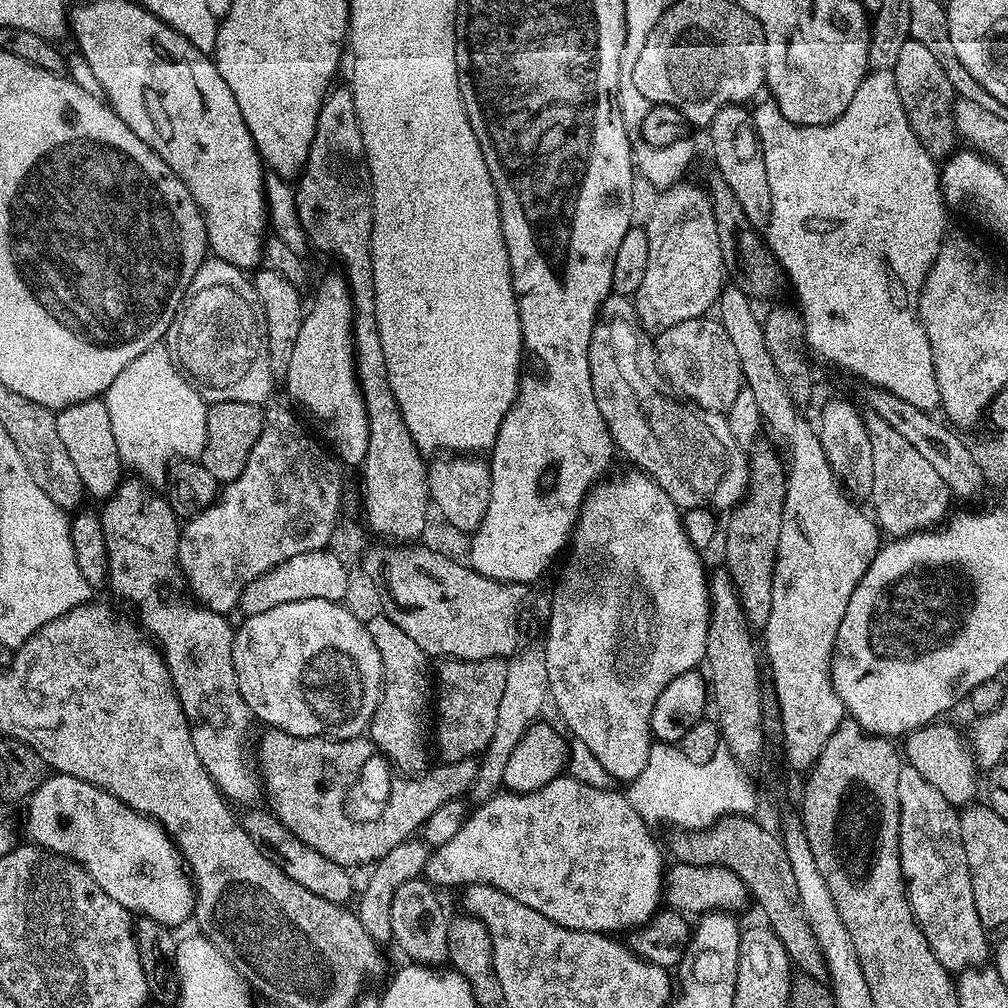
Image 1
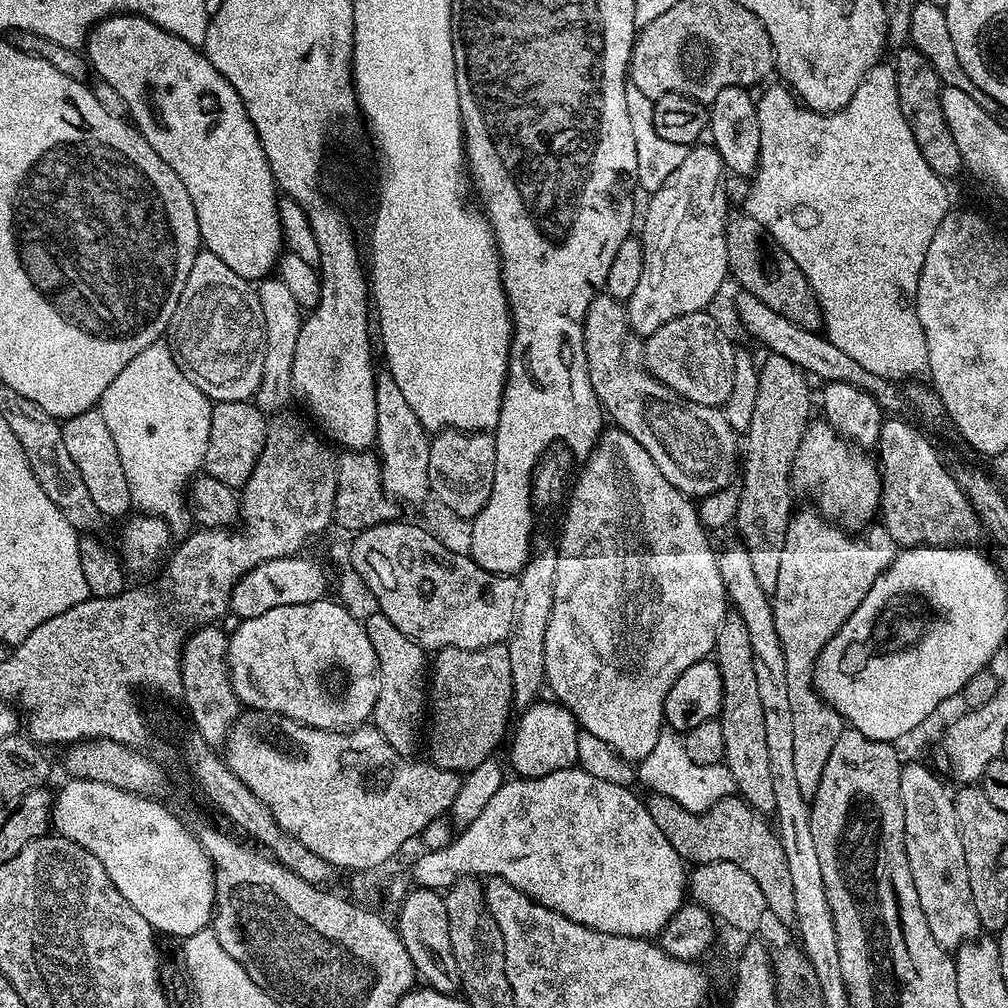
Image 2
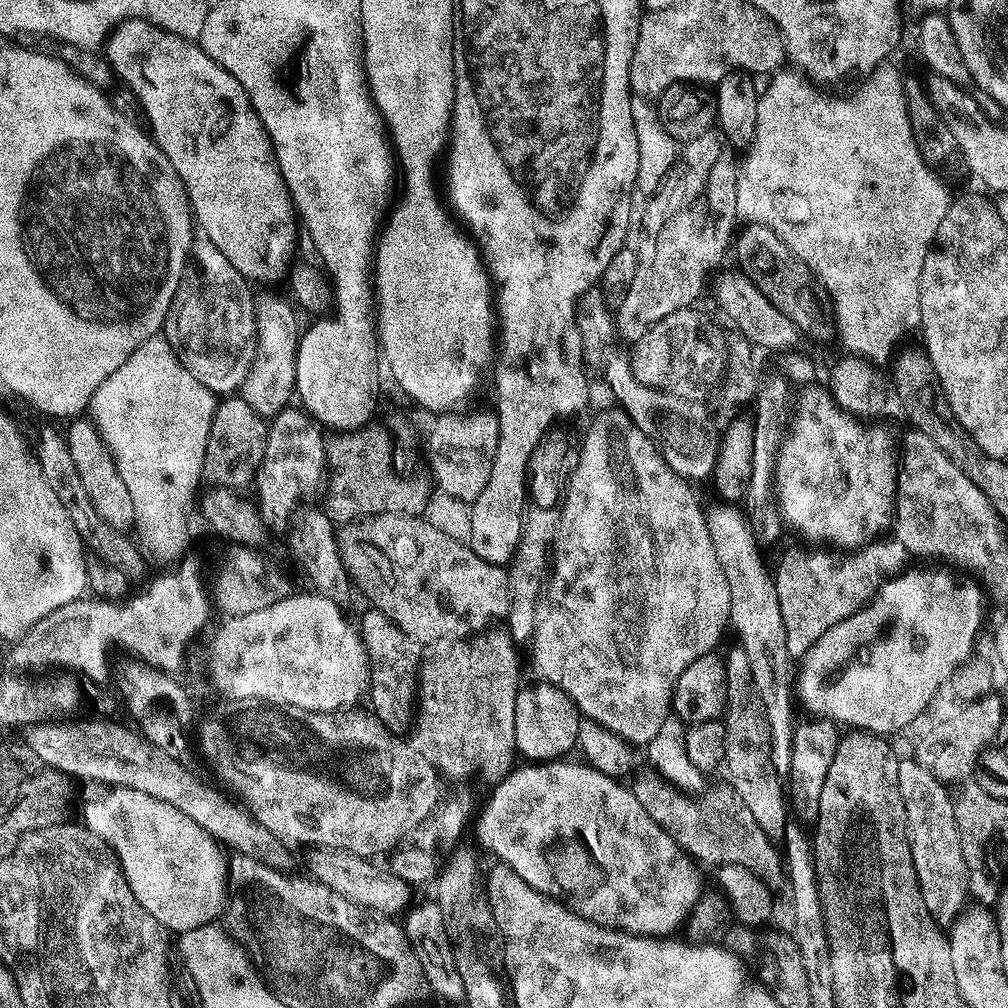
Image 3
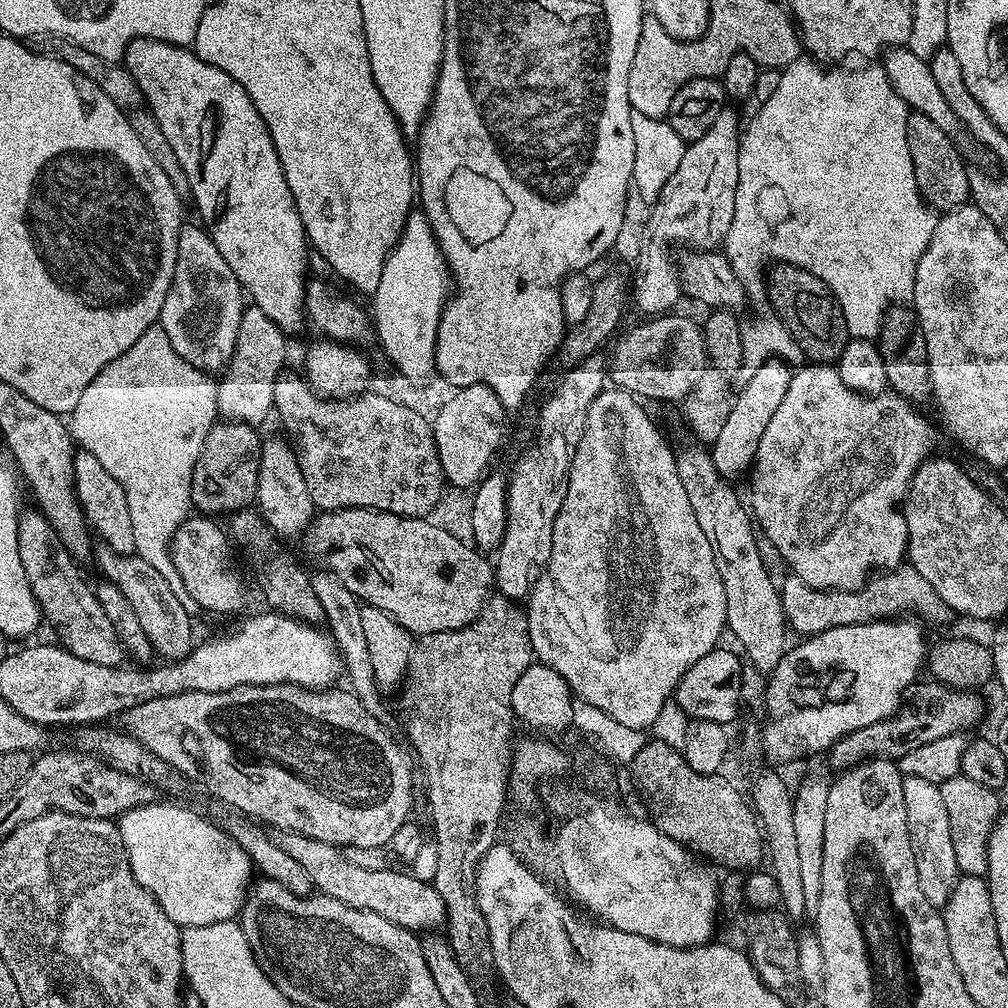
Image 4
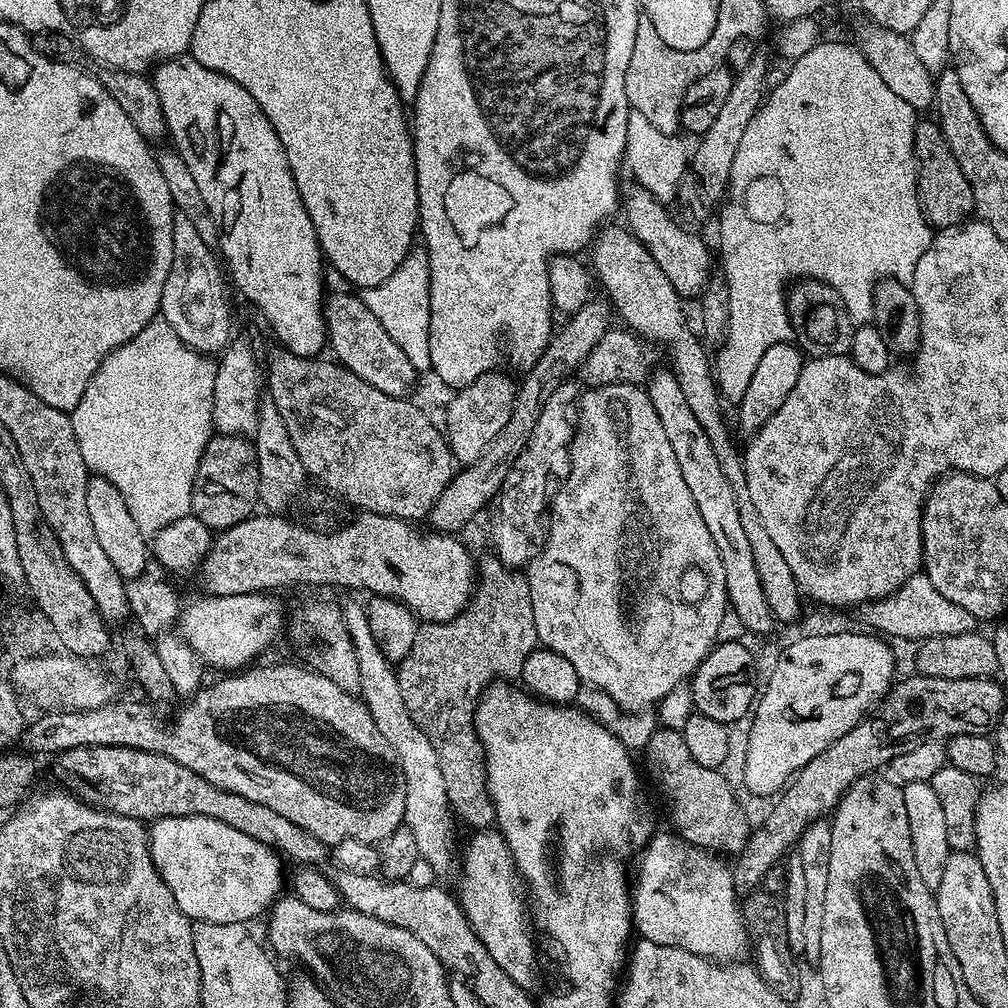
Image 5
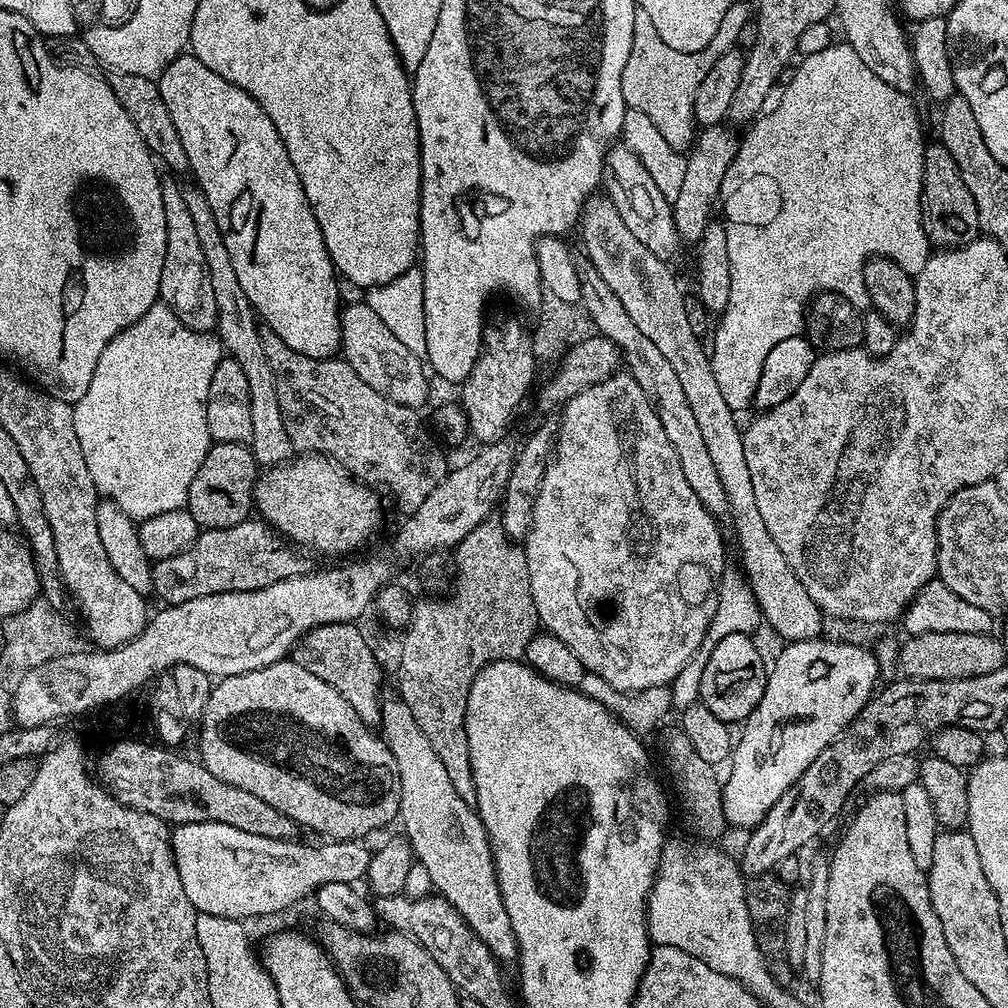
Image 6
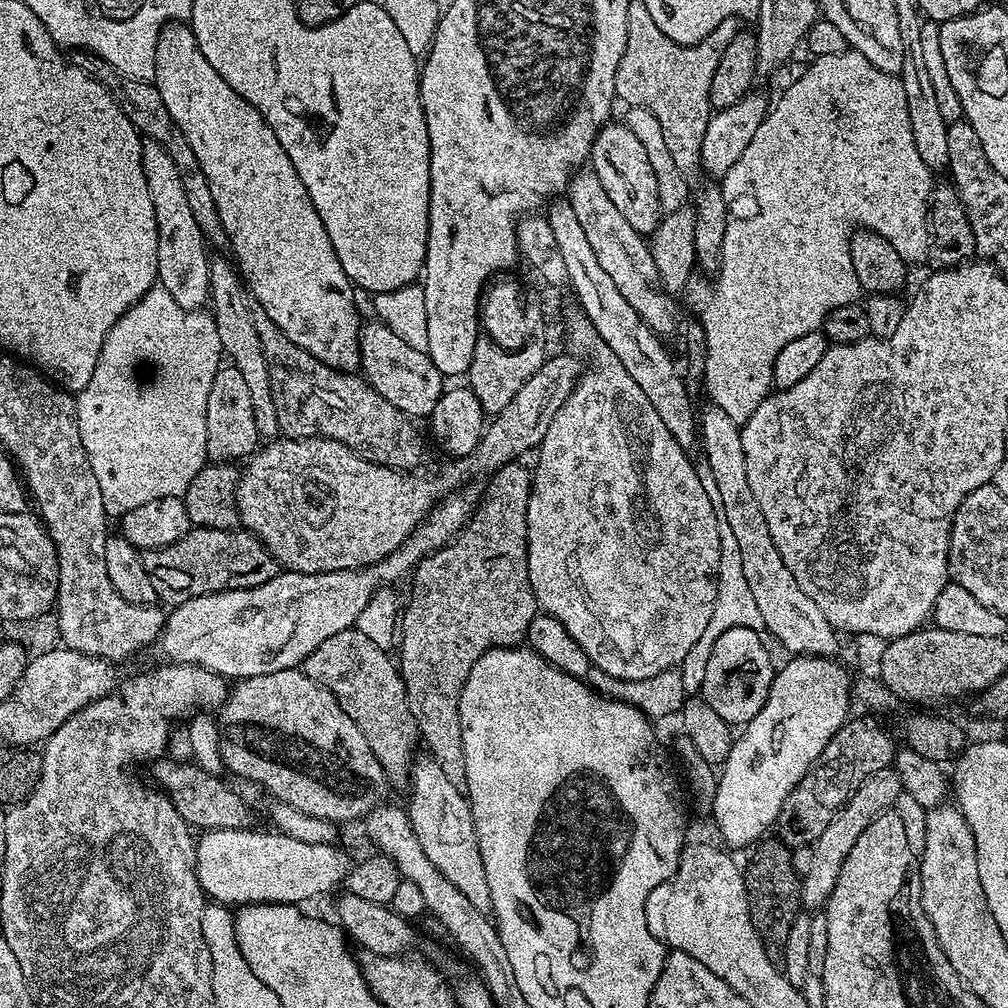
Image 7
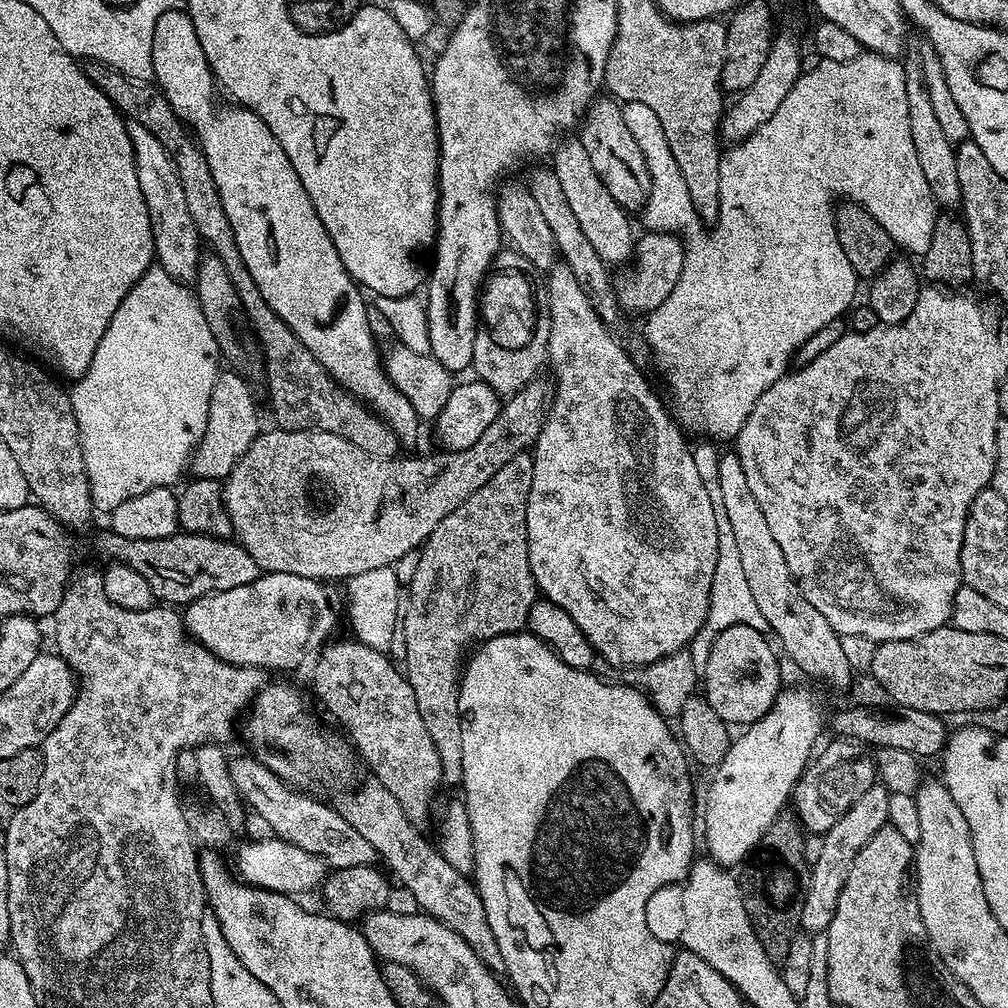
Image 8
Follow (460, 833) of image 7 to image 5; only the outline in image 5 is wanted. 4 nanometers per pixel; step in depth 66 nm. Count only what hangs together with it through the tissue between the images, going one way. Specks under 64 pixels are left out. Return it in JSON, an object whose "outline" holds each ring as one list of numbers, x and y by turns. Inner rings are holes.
{"outline":[[348,600,342,604,342,615,346,622,346,630,354,642,354,654,358,658,358,678,360,679,361,700,370,710,370,718,374,718,374,726,386,737,386,742,398,754,398,762,402,766,402,778,406,778,406,810,403,827,408,828,418,841,420,858,433,867,437,874,452,864,452,843,456,836,452,833,454,813,446,798,446,784,442,782,442,766,438,766,438,754,434,754,434,746,430,746,430,738,418,730,414,718,410,718,410,710,406,710,406,702,402,702,402,690,398,690,398,678,393,663,386,659,374,634,370,630,368,614,363,603],[476,830,471,835,460,864,460,908,482,946,490,950,490,958,510,974,515,984,531,989,536,980,536,944,532,941,533,925,526,911,525,897,524,900,520,897,522,881,516,863,499,830]]}

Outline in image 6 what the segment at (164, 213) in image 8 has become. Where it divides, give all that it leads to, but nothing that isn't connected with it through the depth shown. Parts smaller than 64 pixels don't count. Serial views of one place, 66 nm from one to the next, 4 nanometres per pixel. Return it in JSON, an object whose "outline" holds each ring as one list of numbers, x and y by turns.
{"outline":[[165,179,162,183,162,207,166,210,166,262,162,266,160,300,167,304,186,326,195,332,212,332,216,326,214,290,210,286,210,274,206,270,206,257,198,242,193,217,183,197,183,187]]}

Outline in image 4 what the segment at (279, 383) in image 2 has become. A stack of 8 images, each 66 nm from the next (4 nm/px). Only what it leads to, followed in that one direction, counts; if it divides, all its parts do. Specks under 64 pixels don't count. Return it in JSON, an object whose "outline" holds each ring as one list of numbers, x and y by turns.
{"outline":[[245,307,232,361,216,385,216,411,223,419,260,426,268,415,273,415,274,386,285,371,284,359,288,356,288,344,284,340,287,340,285,332,260,308]]}

